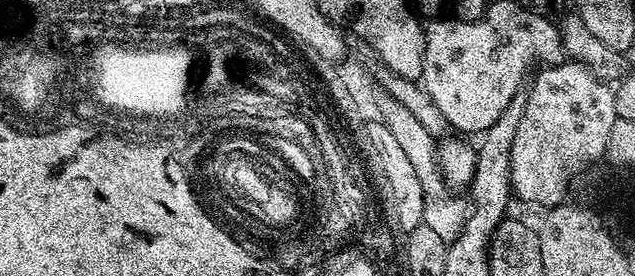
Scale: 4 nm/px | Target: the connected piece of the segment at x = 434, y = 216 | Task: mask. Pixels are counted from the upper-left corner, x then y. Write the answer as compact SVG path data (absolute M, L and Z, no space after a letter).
M384 96L379 105L379 119L391 131L391 135L398 141L399 147L406 154L423 187L424 195L424 219L422 224L430 227L431 231L438 233L439 237L447 243L457 237L462 225L468 217L468 202L458 194L455 194L445 182L437 162L437 139L432 130L421 125L409 110L390 96Z

